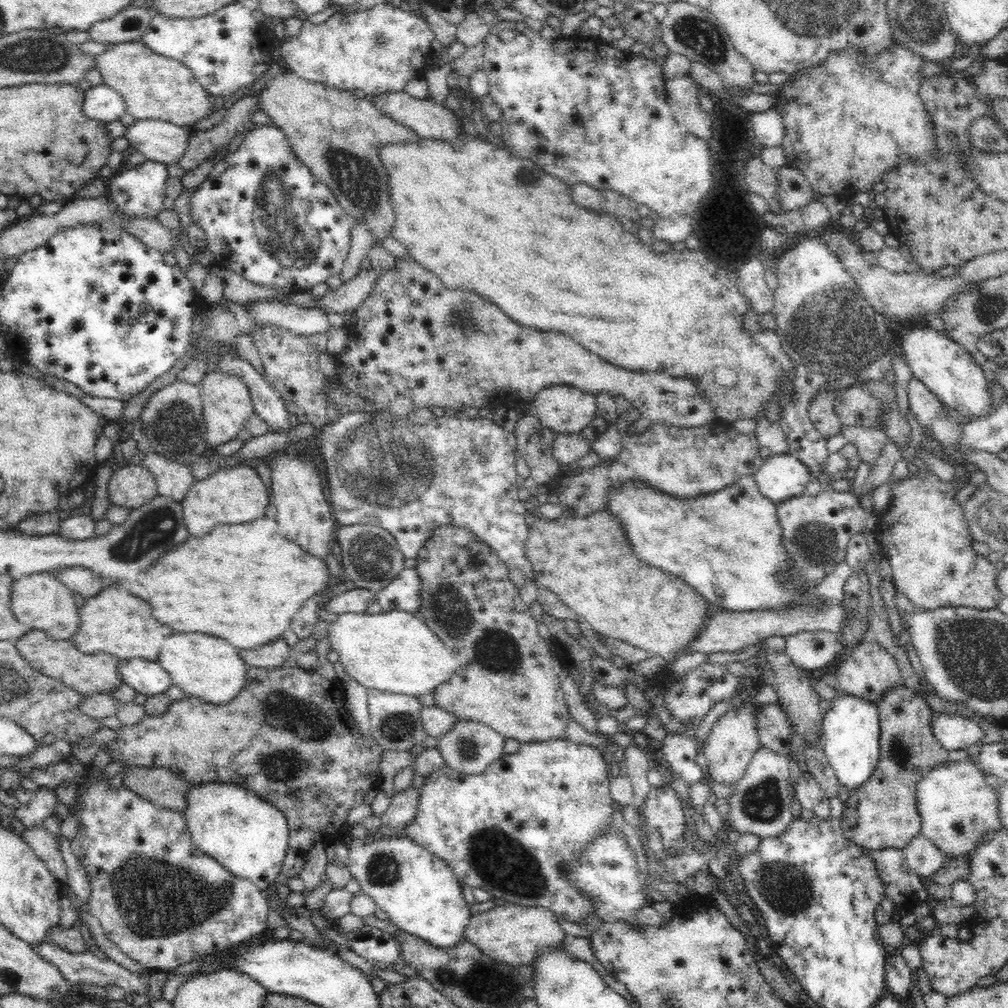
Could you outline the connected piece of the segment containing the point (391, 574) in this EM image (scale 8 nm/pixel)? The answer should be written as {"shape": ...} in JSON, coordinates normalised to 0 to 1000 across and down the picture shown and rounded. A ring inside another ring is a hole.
{"shape":[[[335,521],[331,535],[339,545],[339,565],[341,574],[349,576],[353,583],[371,586],[381,585],[399,565],[401,551],[395,546],[393,535],[383,525],[371,521]]]}

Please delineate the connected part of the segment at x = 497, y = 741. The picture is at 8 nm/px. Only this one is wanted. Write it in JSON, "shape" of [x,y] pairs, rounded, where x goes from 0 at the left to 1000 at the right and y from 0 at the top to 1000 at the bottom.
{"shape":[[[452,715],[451,720],[435,732],[434,743],[440,751],[441,758],[463,769],[478,768],[485,758],[494,754],[500,747],[501,732],[484,719],[470,715]]]}

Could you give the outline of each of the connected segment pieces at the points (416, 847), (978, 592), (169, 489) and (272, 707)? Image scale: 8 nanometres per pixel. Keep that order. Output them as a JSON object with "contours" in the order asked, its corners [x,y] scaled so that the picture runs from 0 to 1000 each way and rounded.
{"contours":[[[[391,830],[359,836],[356,832],[345,835],[345,857],[349,871],[352,871],[361,887],[365,887],[373,896],[377,908],[385,911],[397,924],[418,931],[437,940],[451,939],[462,933],[461,921],[467,912],[463,893],[458,888],[457,875],[451,865],[436,849],[425,845],[407,830]]],[[[911,467],[911,470],[907,470],[907,472],[903,471],[903,474],[887,476],[887,480],[885,480],[885,500],[883,500],[883,504],[881,504],[875,512],[872,512],[870,524],[865,528],[873,534],[877,546],[879,546],[879,553],[881,557],[883,557],[883,563],[885,563],[885,577],[889,585],[899,589],[905,599],[910,601],[910,603],[916,604],[917,606],[933,602],[952,601],[970,604],[989,603],[992,594],[996,592],[996,590],[992,588],[992,585],[990,585],[990,582],[988,582],[988,575],[991,569],[990,565],[986,563],[986,558],[980,558],[976,552],[968,550],[968,548],[964,546],[965,543],[962,542],[962,540],[964,540],[966,533],[962,534],[962,530],[964,530],[963,522],[960,521],[959,514],[956,514],[956,504],[954,504],[954,500],[950,500],[950,498],[946,496],[946,490],[948,490],[948,484],[946,484],[944,478],[933,476],[927,469],[921,470],[921,467]]],[[[145,449],[140,461],[154,472],[157,491],[179,498],[193,477],[188,461],[167,456],[155,449]]],[[[285,660],[271,664],[246,662],[245,678],[241,681],[241,685],[224,698],[208,698],[197,692],[183,691],[180,694],[171,695],[169,700],[166,700],[163,708],[152,711],[145,709],[136,719],[121,719],[119,723],[114,724],[117,728],[115,734],[107,737],[110,754],[122,756],[129,761],[166,762],[174,766],[177,770],[181,770],[183,774],[189,775],[191,779],[206,778],[207,776],[222,776],[224,778],[232,778],[240,782],[248,783],[250,787],[257,788],[258,791],[261,791],[268,798],[273,799],[274,802],[284,807],[287,832],[279,866],[286,871],[296,870],[298,864],[301,863],[306,844],[310,841],[310,838],[319,835],[322,838],[331,835],[341,835],[345,824],[329,825],[329,821],[333,823],[333,819],[344,815],[345,806],[352,804],[357,798],[364,796],[369,789],[369,785],[375,782],[375,759],[377,758],[377,752],[379,752],[381,742],[368,731],[368,728],[361,728],[361,730],[359,730],[355,726],[355,719],[352,717],[351,710],[341,704],[341,687],[339,687],[339,685],[333,685],[333,683],[337,683],[335,677],[325,677],[325,675],[321,675],[319,671],[315,671],[313,667],[304,667],[296,662],[288,662]]]]}

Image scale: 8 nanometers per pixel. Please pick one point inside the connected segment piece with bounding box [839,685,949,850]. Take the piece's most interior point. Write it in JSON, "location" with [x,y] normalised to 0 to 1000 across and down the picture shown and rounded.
{"location":[876,807]}

